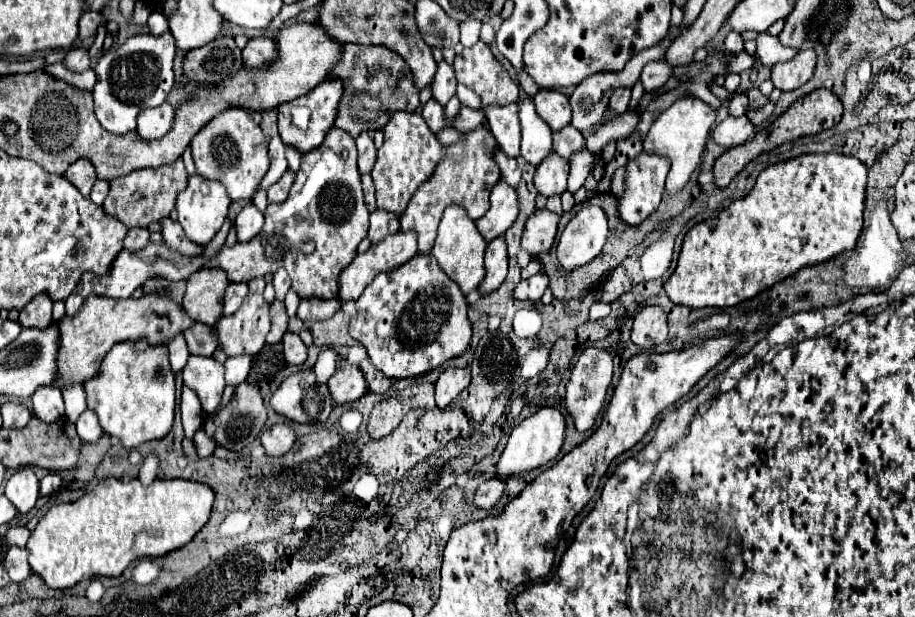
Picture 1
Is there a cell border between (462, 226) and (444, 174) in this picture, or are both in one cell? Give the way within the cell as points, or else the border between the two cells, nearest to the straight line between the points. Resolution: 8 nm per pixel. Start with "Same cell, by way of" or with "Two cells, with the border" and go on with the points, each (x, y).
Two cells, with the border (430, 253), (441, 216), (449, 204), (459, 203), (461, 206), (464, 206), (467, 209), (468, 217), (475, 220)

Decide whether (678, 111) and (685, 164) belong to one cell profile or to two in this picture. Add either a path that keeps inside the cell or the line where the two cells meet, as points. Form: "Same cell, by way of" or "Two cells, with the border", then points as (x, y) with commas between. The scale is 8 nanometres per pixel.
Same cell, by way of (677, 137)

